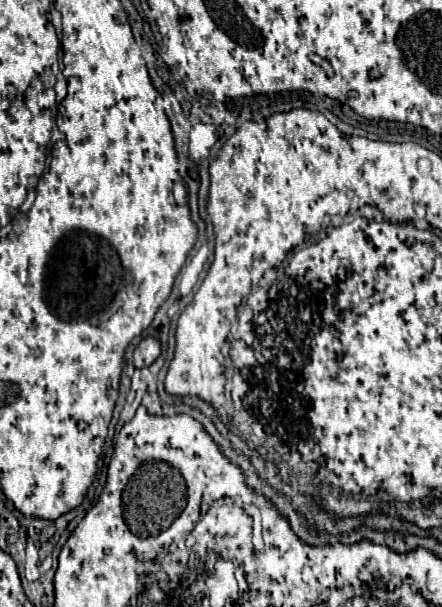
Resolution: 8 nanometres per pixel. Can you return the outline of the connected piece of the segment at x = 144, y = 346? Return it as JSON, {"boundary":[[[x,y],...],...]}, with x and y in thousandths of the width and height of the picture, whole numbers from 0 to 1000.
{"boundary":[[[330,555],[312,565],[308,578],[303,578],[303,605],[321,608],[321,605],[339,605],[362,585],[362,565],[344,555]]]}

